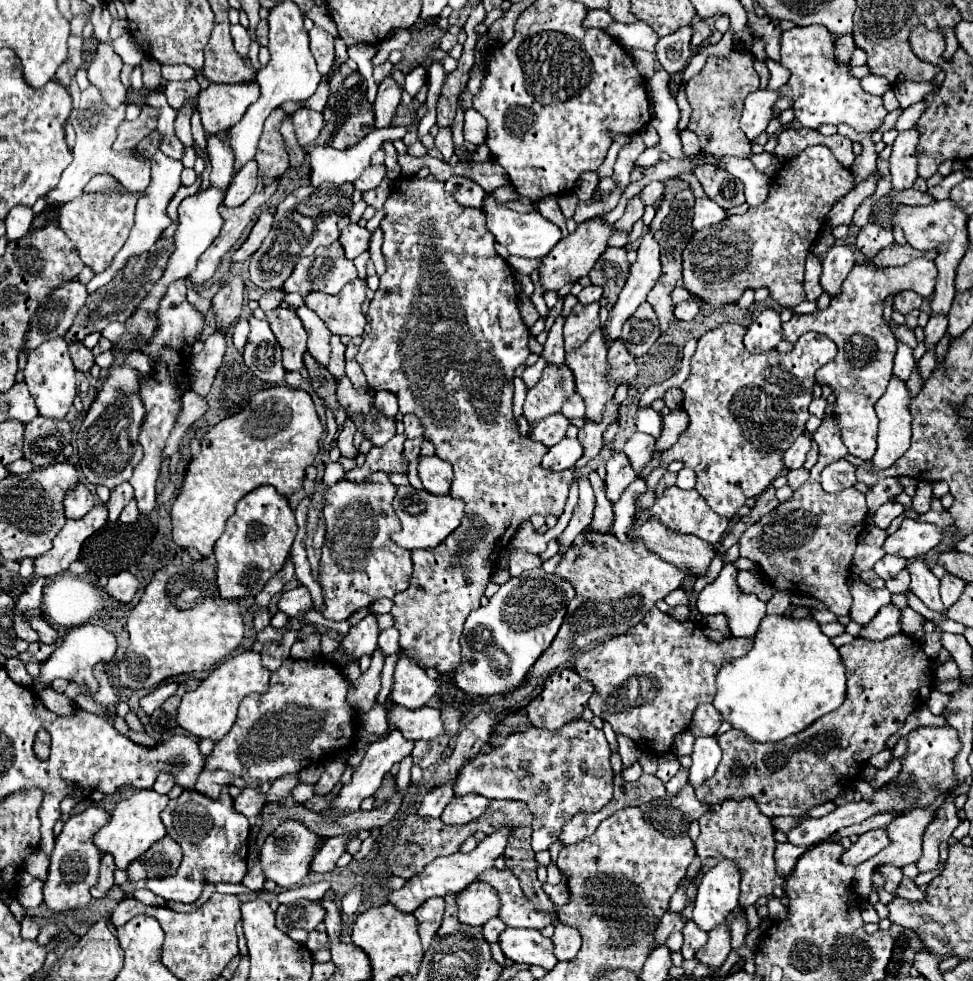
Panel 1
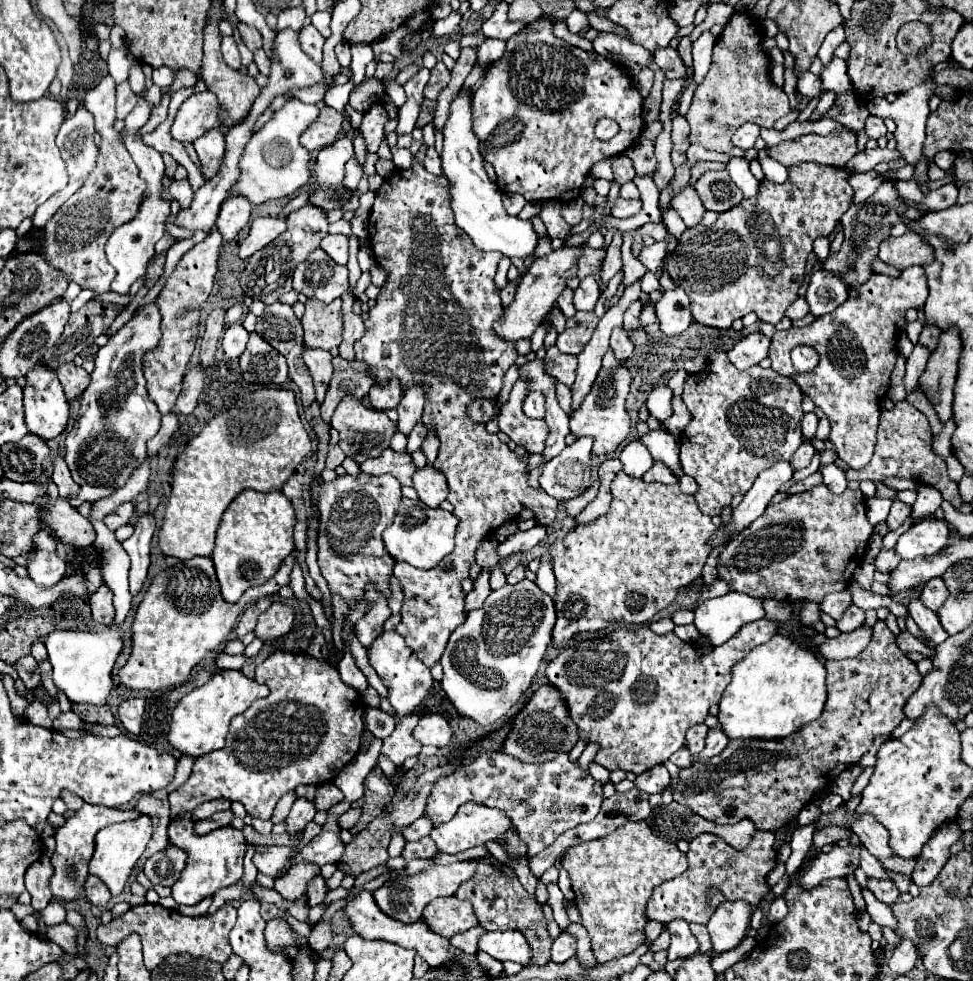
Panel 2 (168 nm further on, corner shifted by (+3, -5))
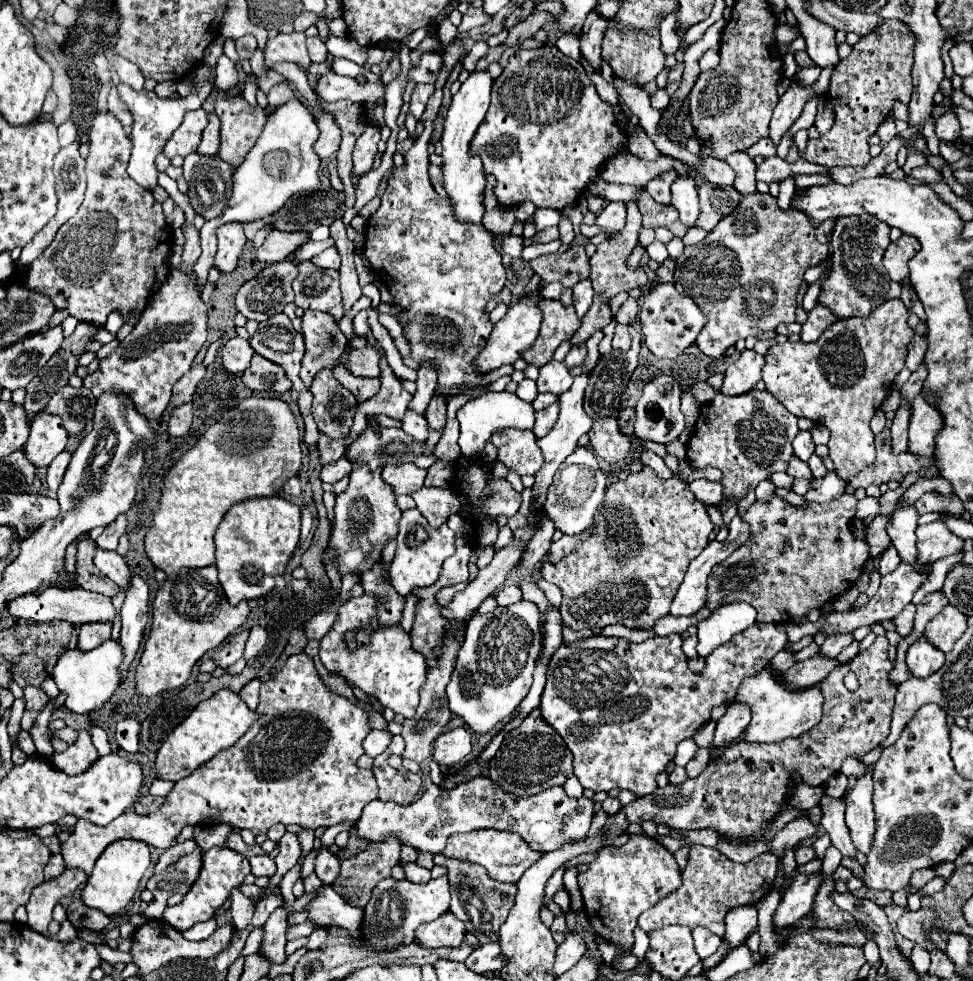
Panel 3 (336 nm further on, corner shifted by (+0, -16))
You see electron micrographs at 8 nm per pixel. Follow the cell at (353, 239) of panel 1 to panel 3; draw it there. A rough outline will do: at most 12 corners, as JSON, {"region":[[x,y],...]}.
{"region":[[336,248],[320,252],[312,262],[320,268],[340,268]]}

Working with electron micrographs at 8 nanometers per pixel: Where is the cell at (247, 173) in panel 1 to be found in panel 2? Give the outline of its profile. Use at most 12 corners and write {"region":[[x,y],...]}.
{"region":[[227,197],[217,229],[231,243],[247,225],[251,205],[245,197]]}

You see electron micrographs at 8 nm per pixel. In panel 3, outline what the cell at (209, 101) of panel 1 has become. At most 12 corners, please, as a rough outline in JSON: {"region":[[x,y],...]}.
{"region":[[202,108],[186,112],[184,122],[164,146],[168,158],[196,152],[208,126]]}

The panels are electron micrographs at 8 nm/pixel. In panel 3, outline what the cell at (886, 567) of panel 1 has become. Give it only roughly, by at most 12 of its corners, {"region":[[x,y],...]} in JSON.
{"region":[[888,548],[878,562],[882,576],[894,572],[900,562],[896,548]]}

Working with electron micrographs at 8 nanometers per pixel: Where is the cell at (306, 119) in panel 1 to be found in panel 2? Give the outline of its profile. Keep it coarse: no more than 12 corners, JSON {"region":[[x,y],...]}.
{"region":[[325,107],[301,135],[301,145],[319,151],[341,131],[343,113]]}

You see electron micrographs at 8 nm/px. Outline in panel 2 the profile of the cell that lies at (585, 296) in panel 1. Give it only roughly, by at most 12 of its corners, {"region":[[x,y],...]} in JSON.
{"region":[[595,277],[581,279],[573,305],[593,311],[601,291]]}

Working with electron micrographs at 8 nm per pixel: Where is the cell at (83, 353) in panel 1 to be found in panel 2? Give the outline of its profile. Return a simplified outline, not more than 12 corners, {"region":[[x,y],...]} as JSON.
{"region":[[73,363],[59,365],[57,377],[67,401],[75,401],[91,375]]}

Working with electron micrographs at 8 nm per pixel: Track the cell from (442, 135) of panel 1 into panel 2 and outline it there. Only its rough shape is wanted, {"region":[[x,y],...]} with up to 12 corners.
{"region":[[427,147],[423,165],[429,173],[441,173],[441,157],[435,147]]}

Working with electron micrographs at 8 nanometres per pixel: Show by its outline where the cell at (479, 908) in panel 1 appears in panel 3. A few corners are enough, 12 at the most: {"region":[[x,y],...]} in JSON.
{"region":[[444,912],[420,924],[416,940],[426,948],[460,946],[464,924]]}

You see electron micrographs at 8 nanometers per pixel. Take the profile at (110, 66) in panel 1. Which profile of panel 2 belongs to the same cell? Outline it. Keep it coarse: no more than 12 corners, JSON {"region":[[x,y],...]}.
{"region":[[115,81],[85,93],[101,135],[85,185],[47,221],[41,255],[111,291],[105,243],[147,191],[113,129]]}

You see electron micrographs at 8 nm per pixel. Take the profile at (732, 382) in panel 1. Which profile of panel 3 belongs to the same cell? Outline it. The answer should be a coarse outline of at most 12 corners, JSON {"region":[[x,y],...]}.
{"region":[[768,390],[716,394],[688,442],[738,504],[786,472],[798,418]]}

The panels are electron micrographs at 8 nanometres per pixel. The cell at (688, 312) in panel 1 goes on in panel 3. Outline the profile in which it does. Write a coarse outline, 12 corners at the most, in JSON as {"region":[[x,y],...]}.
{"region":[[672,282],[646,288],[638,316],[658,358],[680,356],[704,326]]}

